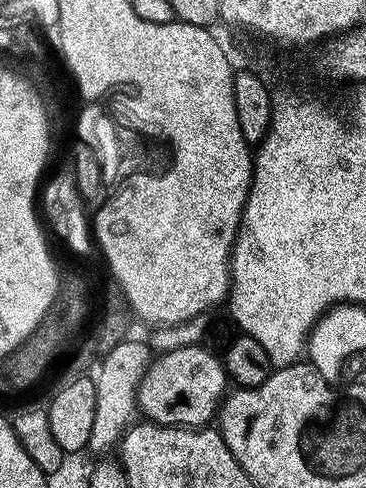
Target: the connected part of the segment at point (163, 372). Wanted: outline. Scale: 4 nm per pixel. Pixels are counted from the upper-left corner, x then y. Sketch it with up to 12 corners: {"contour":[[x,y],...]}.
{"contour":[[201,344],[152,361],[137,392],[154,424],[204,429],[227,395]]}

